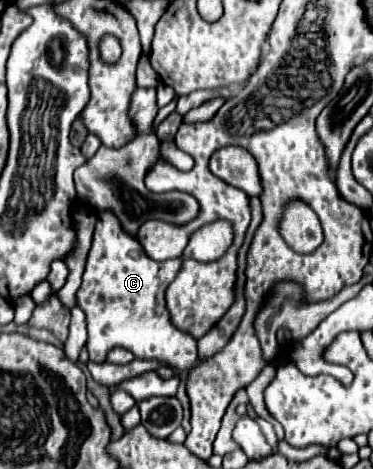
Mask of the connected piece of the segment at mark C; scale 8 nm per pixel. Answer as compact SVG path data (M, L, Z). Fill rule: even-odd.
M98 210L96 216L98 216L98 220L96 220L92 248L90 248L86 270L82 276L82 286L76 292L76 306L86 314L86 322L88 322L86 350L90 354L90 360L104 362L106 354L112 348L122 346L122 348L132 350L132 354L137 359L156 359L168 368L174 368L176 374L184 374L198 358L198 340L192 334L188 334L172 324L170 312L168 312L166 300L164 300L164 292L166 292L170 280L174 280L176 274L180 272L182 260L180 258L164 260L164 262L150 260L146 256L146 252L142 252L140 242L122 228L118 218L110 210Z

